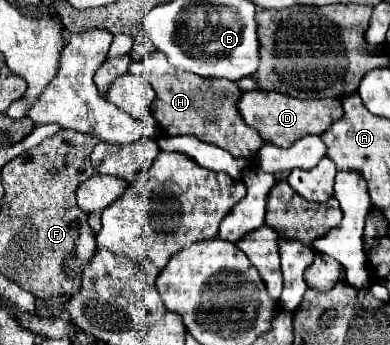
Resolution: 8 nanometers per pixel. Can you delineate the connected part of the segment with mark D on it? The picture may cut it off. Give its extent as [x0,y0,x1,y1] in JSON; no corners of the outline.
[239,92,343,148]

